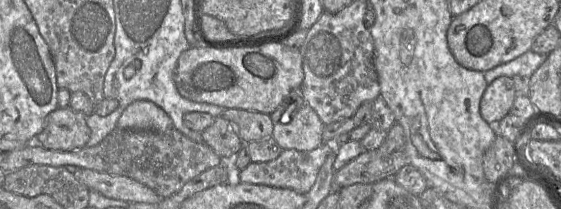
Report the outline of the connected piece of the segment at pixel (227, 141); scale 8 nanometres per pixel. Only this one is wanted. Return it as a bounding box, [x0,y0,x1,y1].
[201,116,243,160]

